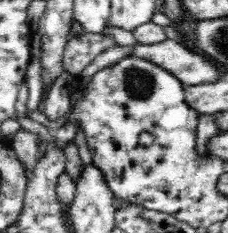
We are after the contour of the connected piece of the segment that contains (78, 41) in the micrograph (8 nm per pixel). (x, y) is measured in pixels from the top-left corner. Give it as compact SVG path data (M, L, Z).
M101 33L77 34L65 44L61 68L72 76L80 75L82 70L89 66L99 54L113 48L123 47L116 44L111 34L107 36Z

